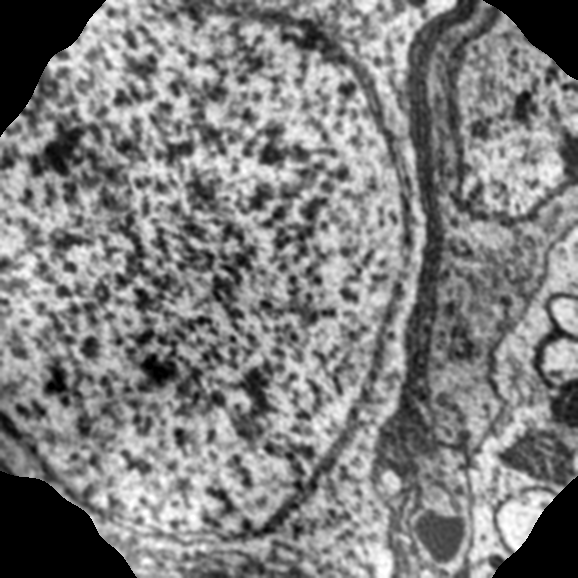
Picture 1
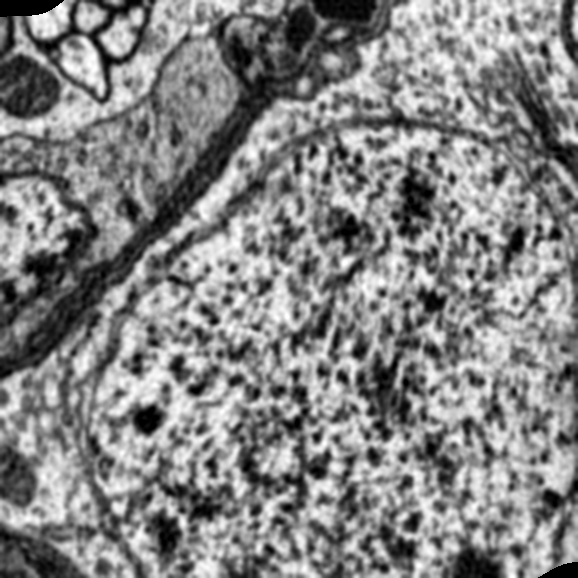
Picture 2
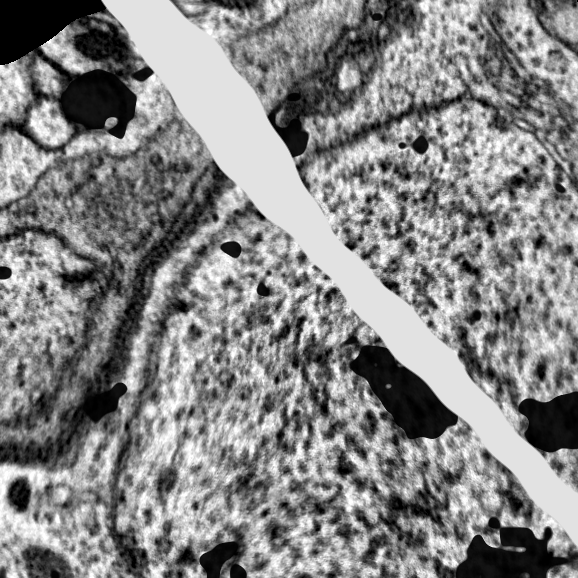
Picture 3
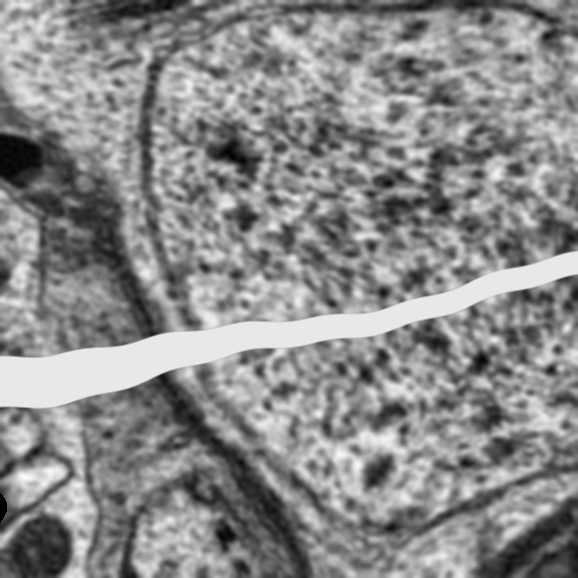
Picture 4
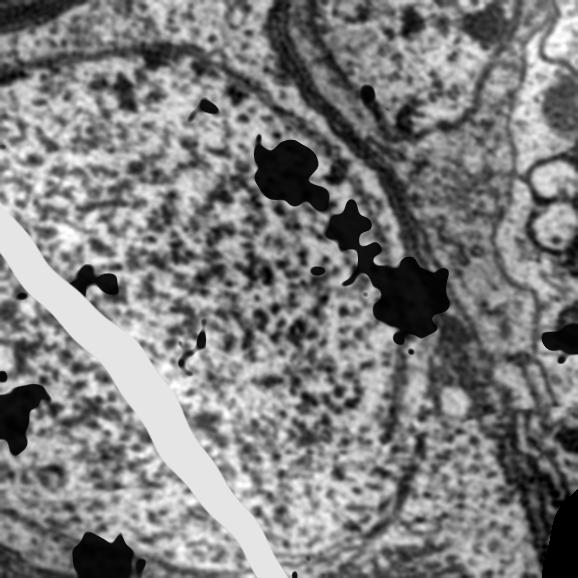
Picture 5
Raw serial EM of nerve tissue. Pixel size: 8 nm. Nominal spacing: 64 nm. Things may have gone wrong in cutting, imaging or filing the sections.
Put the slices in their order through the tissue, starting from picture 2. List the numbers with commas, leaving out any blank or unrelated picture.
2, 4, 1, 5, 3

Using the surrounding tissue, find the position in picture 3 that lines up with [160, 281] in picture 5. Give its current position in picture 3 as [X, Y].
[336, 392]

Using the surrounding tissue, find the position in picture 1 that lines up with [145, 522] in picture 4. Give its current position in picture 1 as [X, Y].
[525, 202]

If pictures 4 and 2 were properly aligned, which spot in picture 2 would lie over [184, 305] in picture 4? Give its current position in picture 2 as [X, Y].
[238, 213]

